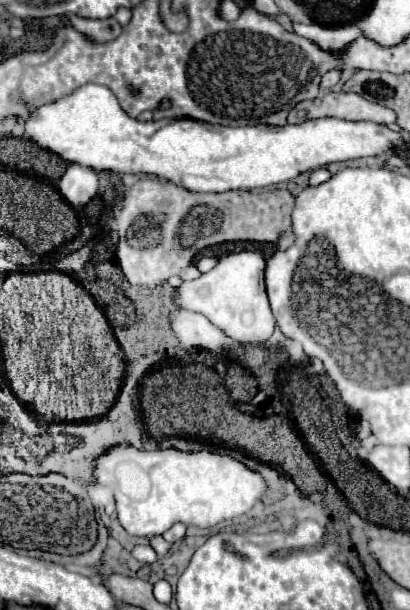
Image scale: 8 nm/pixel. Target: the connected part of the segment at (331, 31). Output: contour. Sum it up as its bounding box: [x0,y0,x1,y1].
[293,24,363,52]

